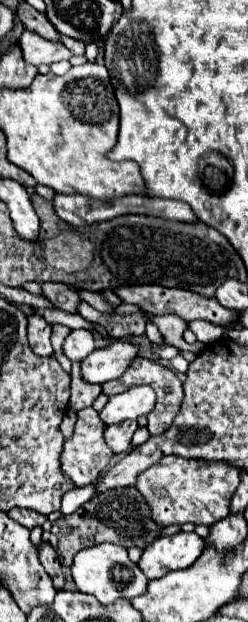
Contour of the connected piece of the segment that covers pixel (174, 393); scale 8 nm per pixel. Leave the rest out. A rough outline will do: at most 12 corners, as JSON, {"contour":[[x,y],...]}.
{"contour":[[137,357],[105,395],[149,385],[157,403],[149,433],[161,435],[181,411],[183,385],[165,365]]}

